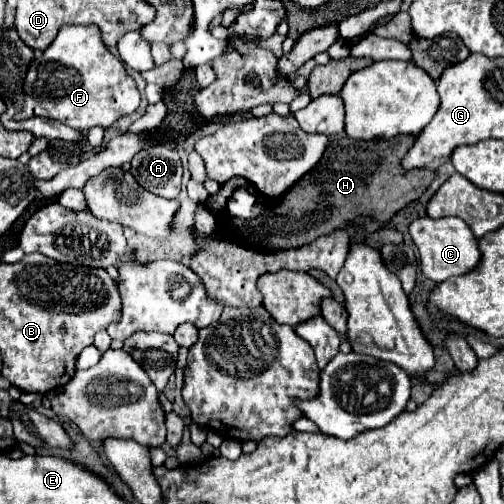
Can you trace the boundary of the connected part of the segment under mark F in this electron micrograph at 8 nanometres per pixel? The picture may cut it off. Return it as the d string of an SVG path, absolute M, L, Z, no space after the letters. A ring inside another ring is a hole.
M61 26L57 38L47 50L35 52L25 84L25 104L15 116L33 118L49 116L79 132L87 132L93 126L109 128L121 116L129 116L139 108L139 90L135 80L127 74L123 62L115 58L101 40L97 26Z

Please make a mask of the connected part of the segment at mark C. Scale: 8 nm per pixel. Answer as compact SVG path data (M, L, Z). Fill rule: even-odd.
M423 216L423 218L417 218L409 224L409 234L419 250L423 274L437 284L475 270L479 260L481 260L479 242L471 234L471 228L461 218L431 220L429 216Z

